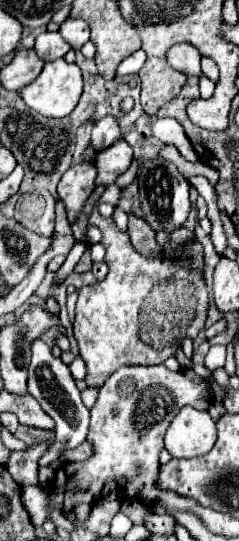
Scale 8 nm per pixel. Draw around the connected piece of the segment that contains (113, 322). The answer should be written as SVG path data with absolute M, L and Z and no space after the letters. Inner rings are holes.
M95 201L95 205L93 205L93 211L89 215L89 225L99 227L103 233L101 243L107 251L105 263L109 265L109 273L103 281L93 283L93 285L85 285L79 289L77 315L75 315L75 323L73 323L73 333L75 333L77 347L79 347L79 357L87 365L87 375L85 375L87 387L101 387L107 381L107 377L111 377L123 365L161 365L167 357L175 355L183 337L193 339L203 329L205 319L207 319L207 305L209 305L207 285L205 285L203 277L197 271L177 267L179 259L193 261L197 265L197 269L203 263L203 247L197 241L194 231L179 228L170 234L165 231L157 232L156 240L159 243L159 253L151 255L151 257L143 257L141 253L137 253L133 249L129 235L119 231L117 225L113 223L113 219L101 217L97 207L99 207L99 201ZM170 240L176 244L175 253L165 255L163 245L166 245Z

